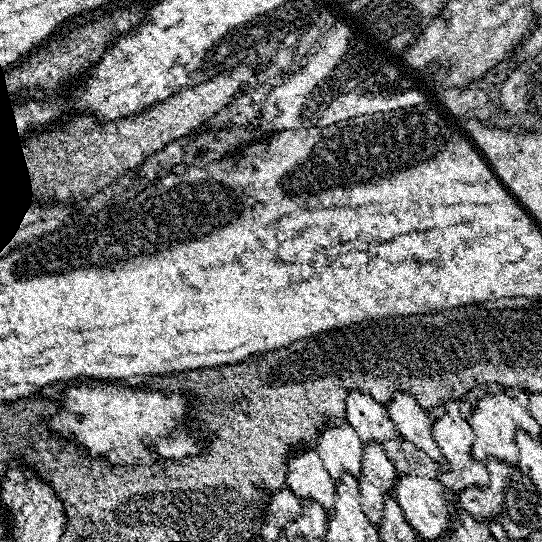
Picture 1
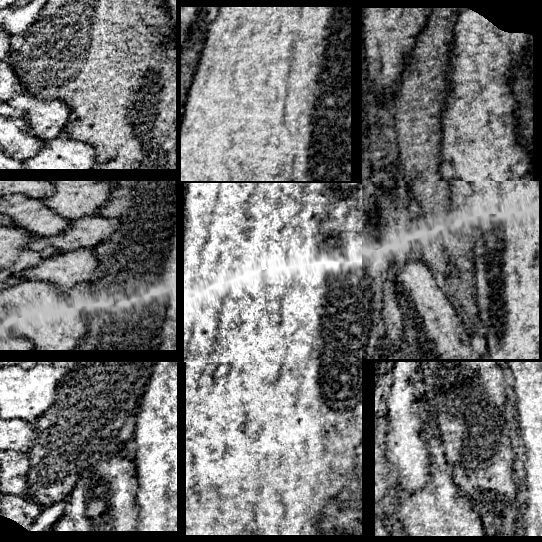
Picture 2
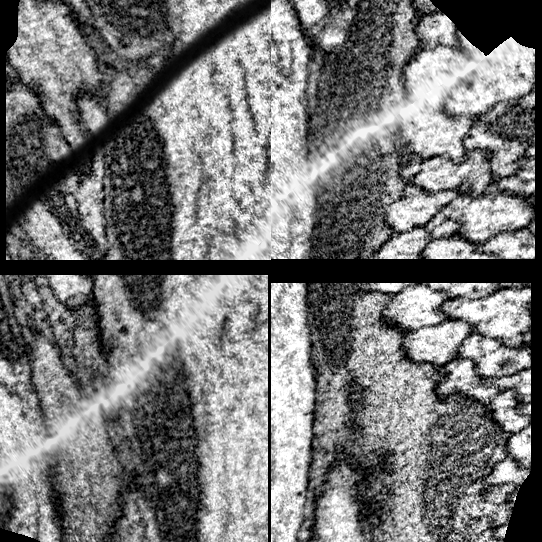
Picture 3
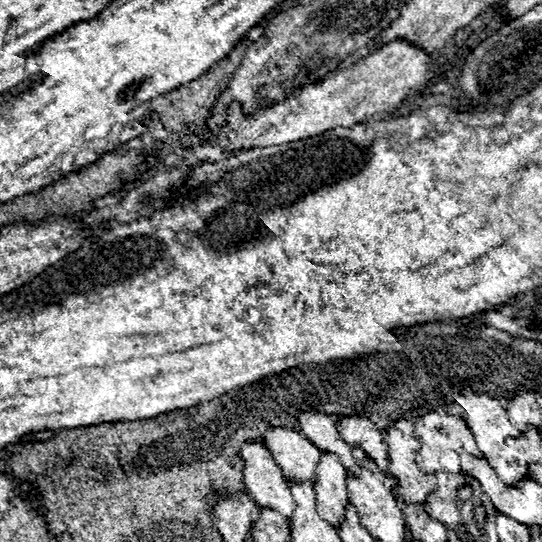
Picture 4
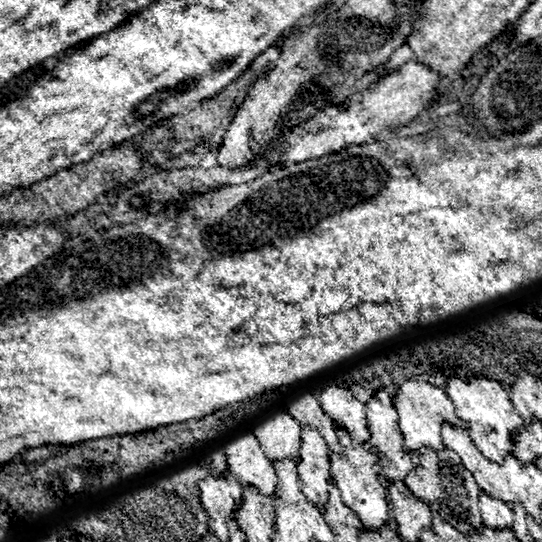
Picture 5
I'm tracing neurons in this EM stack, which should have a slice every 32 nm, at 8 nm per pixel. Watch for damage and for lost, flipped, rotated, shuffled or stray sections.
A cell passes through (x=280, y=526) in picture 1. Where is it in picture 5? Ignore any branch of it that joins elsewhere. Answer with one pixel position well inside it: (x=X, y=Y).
(x=220, y=497)

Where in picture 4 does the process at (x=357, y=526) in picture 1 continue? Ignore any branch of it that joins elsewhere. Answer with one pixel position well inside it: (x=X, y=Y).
(x=313, y=541)

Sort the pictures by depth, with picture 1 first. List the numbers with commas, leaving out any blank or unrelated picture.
1, 3, 2, 5, 4

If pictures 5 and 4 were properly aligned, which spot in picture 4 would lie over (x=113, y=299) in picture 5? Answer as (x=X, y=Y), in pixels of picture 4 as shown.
(x=119, y=296)

